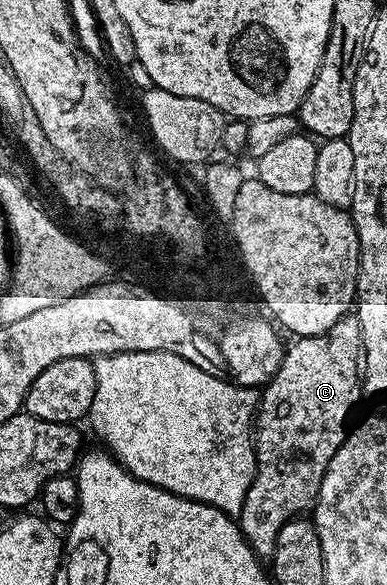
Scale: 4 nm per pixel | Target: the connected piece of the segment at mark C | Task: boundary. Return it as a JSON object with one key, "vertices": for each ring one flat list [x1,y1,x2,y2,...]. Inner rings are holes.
{"vertices":[[347,315,331,329,320,335,299,337,285,346,282,362,273,379,261,390,258,412,252,429,254,434,254,458,258,466,252,479,252,487,248,487,248,495,244,499,244,507,236,518,244,539,250,544,250,550,260,559,274,556,276,535,280,535,280,527,305,511,313,510,318,503,320,483,326,474,328,463,332,463,332,455,344,443,351,428,350,416,354,408,362,401,364,394,364,377,360,372,362,357,362,332,357,316]]}

